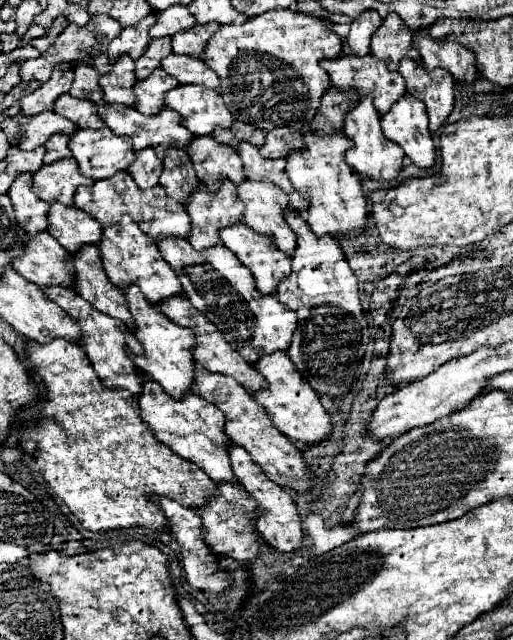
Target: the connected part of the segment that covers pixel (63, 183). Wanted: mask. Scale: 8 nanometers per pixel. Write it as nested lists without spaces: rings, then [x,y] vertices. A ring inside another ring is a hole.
[[[69,158],[67,162],[53,162],[51,166],[43,166],[33,174],[35,194],[49,204],[59,202],[65,206],[73,206],[73,194],[77,186],[91,186],[93,182],[93,178],[85,178],[79,174],[73,158]]]

